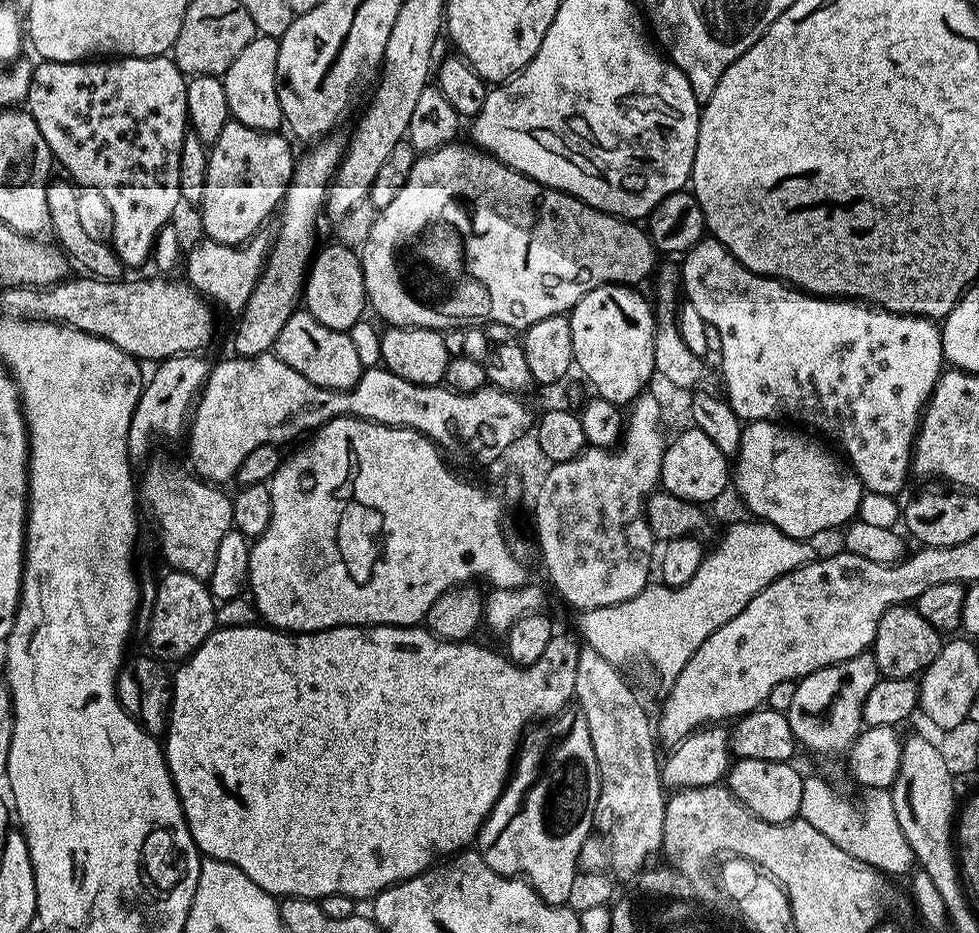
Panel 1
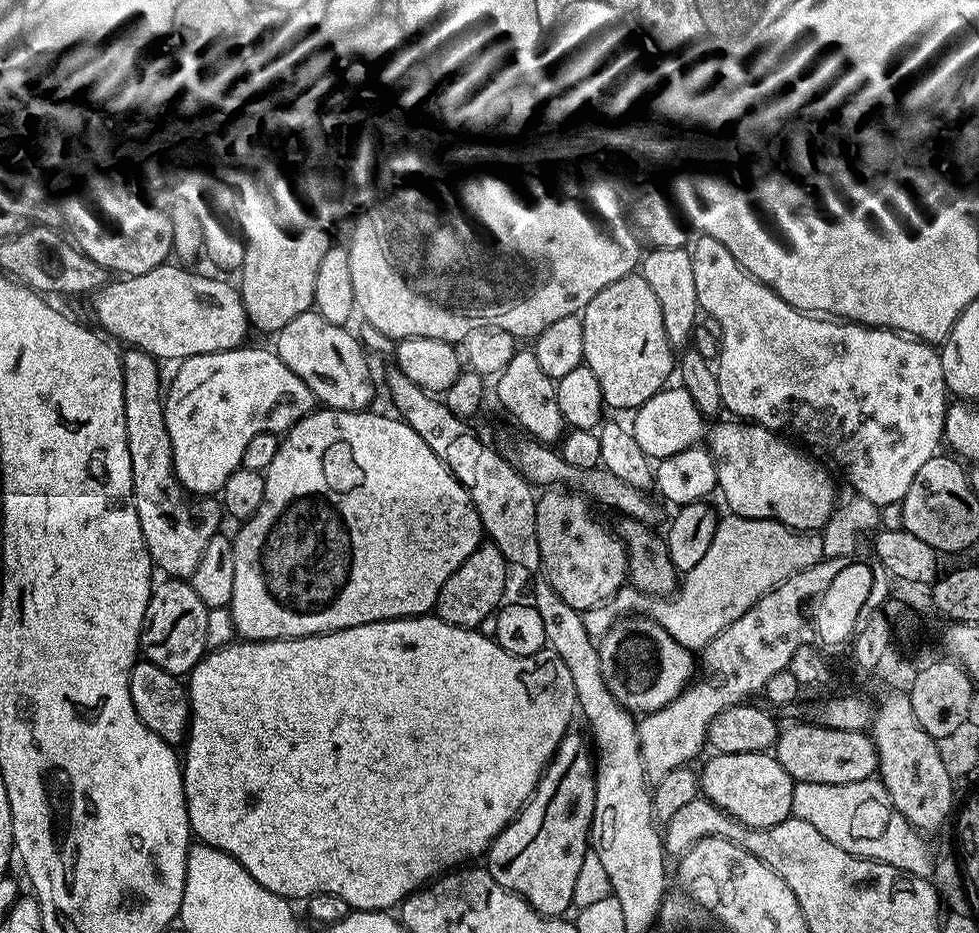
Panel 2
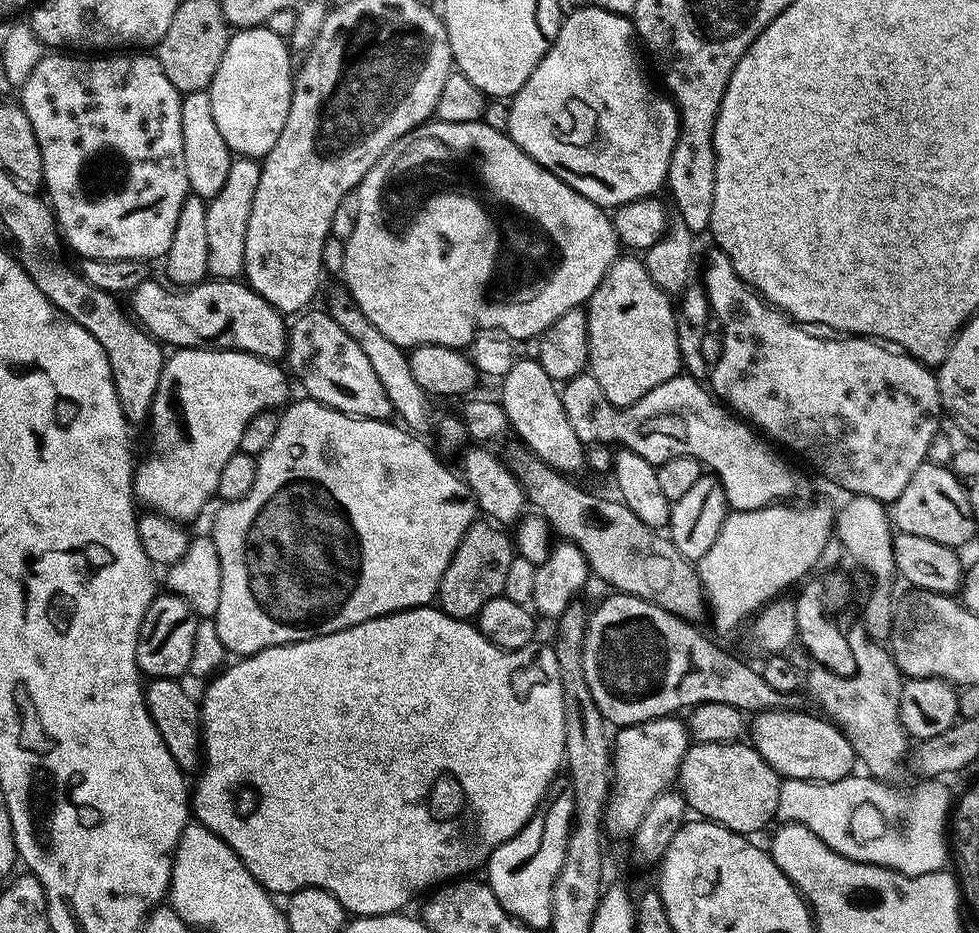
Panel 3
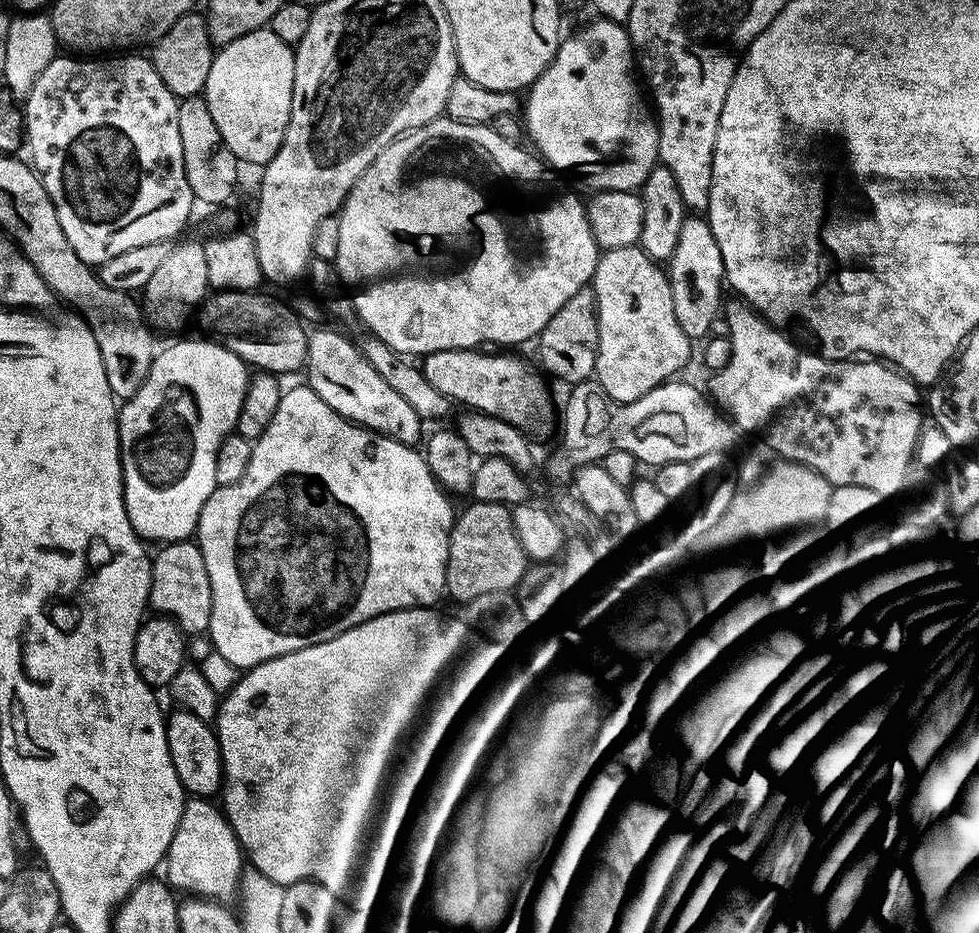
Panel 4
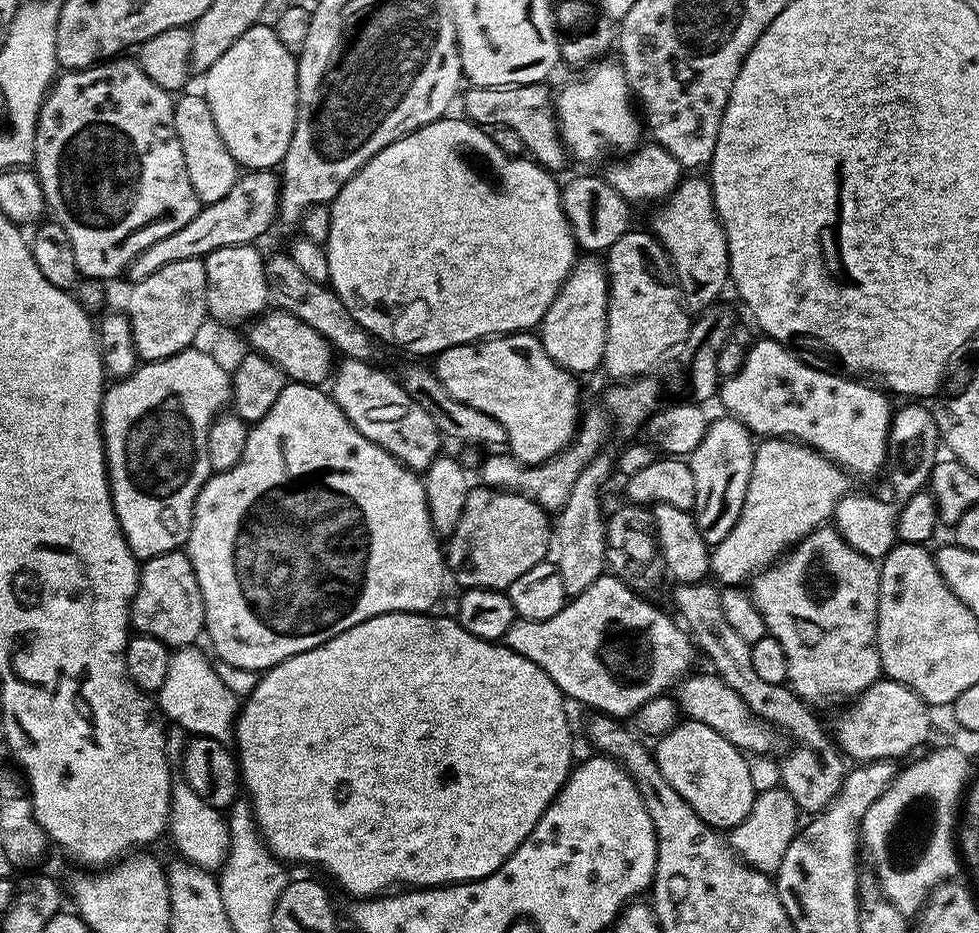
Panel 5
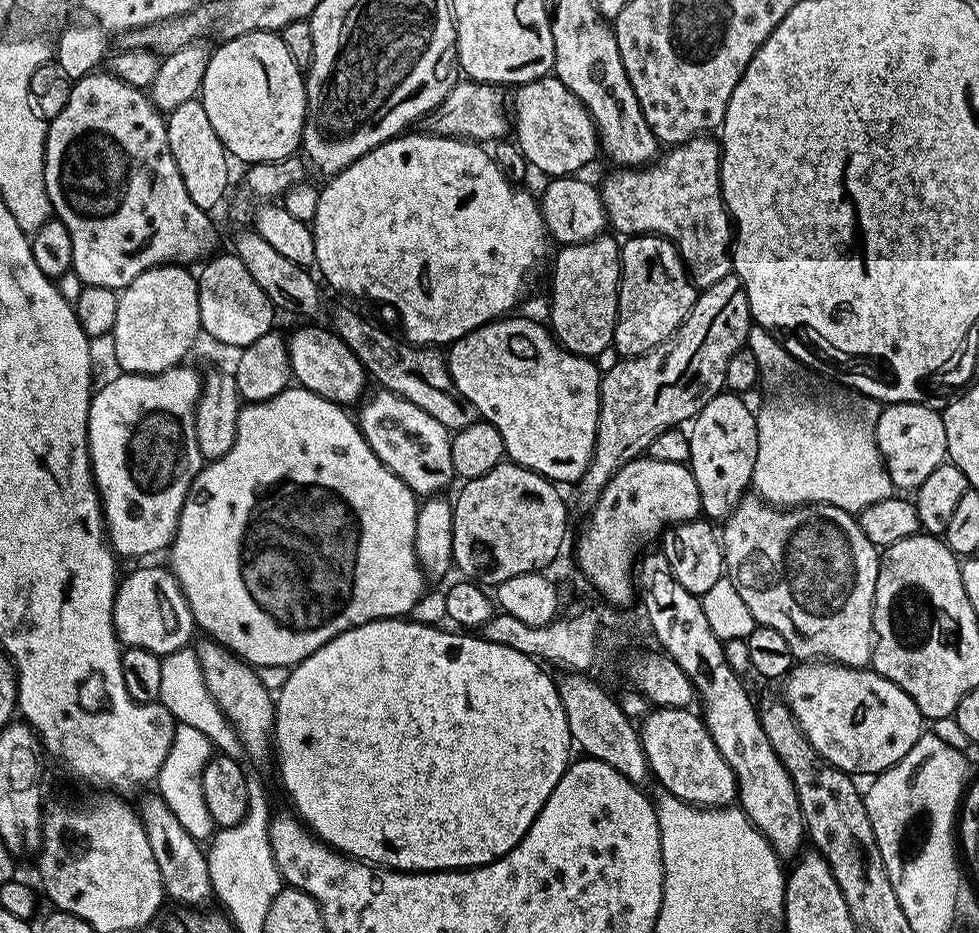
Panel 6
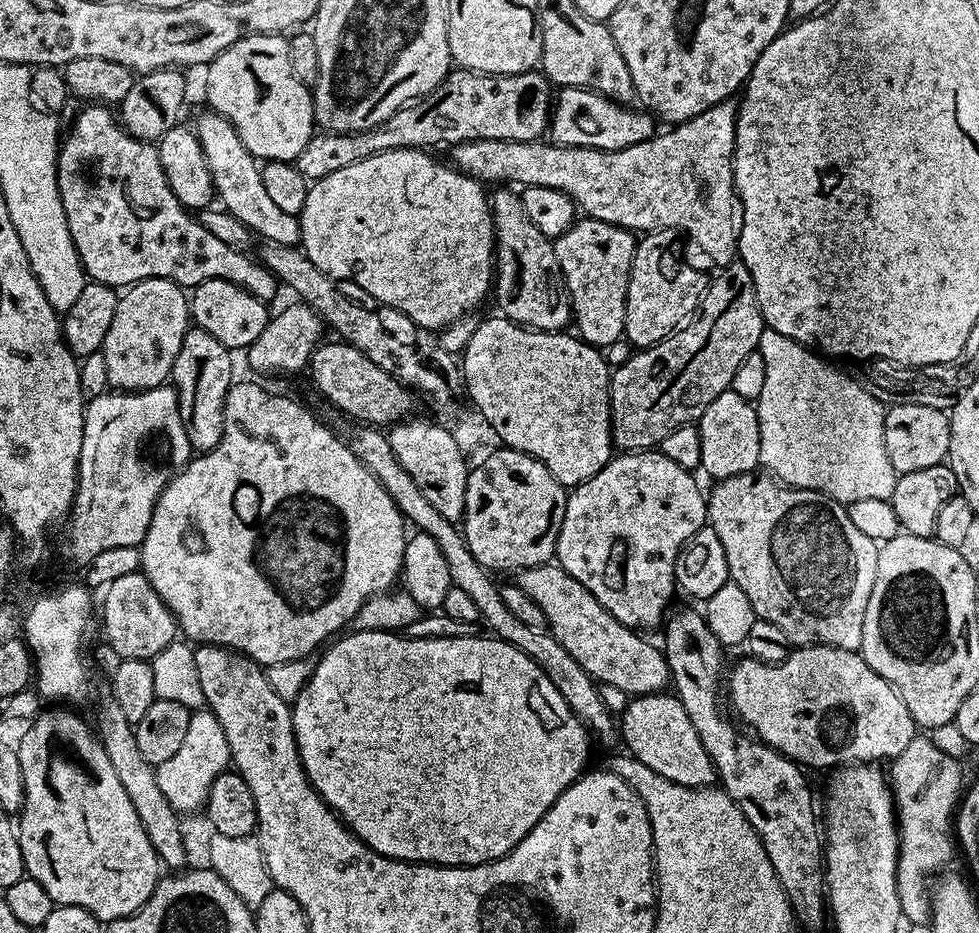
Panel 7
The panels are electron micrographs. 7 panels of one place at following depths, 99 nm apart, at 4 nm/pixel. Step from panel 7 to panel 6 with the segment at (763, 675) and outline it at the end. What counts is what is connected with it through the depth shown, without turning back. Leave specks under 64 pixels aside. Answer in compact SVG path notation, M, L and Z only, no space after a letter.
M800 662L788 673L783 684L782 699L794 714L802 734L806 734L810 746L838 770L857 777L872 778L894 766L906 757L926 728L923 714L914 706L914 698L910 698L906 690L894 686L890 678L873 672L871 667L847 668L845 664L831 662Z

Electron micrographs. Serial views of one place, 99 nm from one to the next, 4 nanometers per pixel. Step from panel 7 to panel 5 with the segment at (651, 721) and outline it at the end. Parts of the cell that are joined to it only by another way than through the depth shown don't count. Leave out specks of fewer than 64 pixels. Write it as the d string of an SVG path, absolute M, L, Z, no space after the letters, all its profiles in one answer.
M685 719L655 741L654 755L658 762L658 770L662 770L662 778L666 778L666 782L670 782L670 786L674 786L680 797L696 811L698 818L705 820L712 828L731 830L739 826L752 812L758 785L752 781L752 768L748 765L749 757L735 748L726 738L722 738L718 730L710 730L710 726L697 720Z

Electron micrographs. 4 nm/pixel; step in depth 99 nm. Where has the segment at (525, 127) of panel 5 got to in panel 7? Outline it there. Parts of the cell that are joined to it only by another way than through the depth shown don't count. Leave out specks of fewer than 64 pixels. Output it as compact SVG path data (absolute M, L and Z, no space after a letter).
M561 87L554 96L550 121L551 143L565 144L571 148L622 150L626 146L641 144L656 135L657 121L639 107L636 107L637 109L628 107L632 106L619 100L611 100L610 97L595 92L592 88Z

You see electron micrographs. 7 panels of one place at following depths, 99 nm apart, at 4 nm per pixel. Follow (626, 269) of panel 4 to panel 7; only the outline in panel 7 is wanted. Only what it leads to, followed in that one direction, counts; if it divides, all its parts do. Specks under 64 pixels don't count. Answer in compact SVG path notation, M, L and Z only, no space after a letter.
M661 230L641 235L632 259L632 279L626 290L626 322L623 339L632 346L660 344L666 336L681 327L698 308L698 298L704 295L709 277L703 276L692 264L680 257L677 233Z

